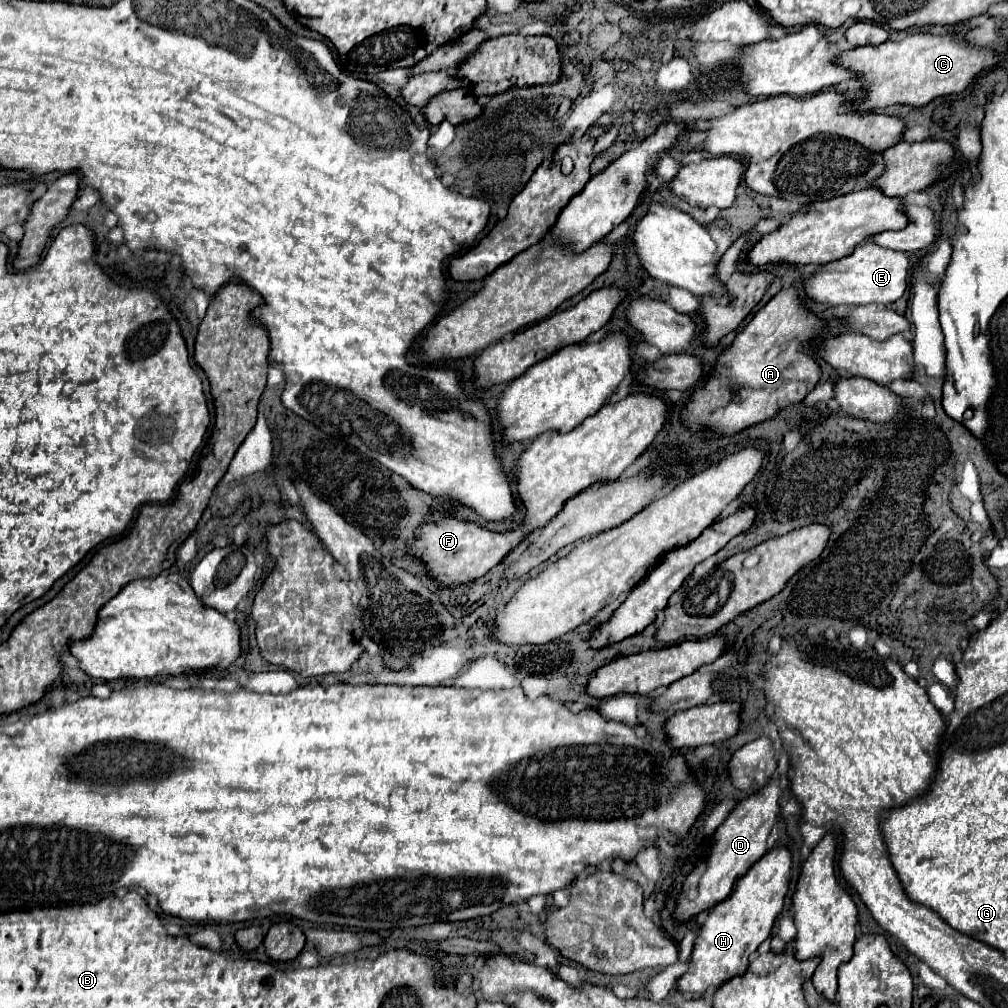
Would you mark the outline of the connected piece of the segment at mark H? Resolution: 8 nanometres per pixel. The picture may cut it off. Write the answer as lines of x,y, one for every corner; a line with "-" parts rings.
785,847
773,849
763,855
745,877
737,881
737,887
729,899
715,905
693,945
689,969
679,977
677,989
691,995
705,995
709,987
721,987
733,977
739,977
749,967
749,957
771,935
773,923
783,909
785,895
791,877
791,851

